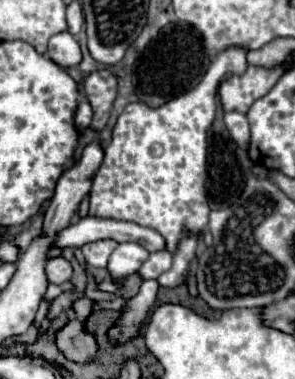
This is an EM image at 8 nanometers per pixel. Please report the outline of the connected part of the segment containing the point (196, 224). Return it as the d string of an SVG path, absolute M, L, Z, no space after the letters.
M229 46L221 50L193 90L159 108L151 108L143 102L125 106L113 128L111 142L105 148L103 162L93 176L89 216L127 220L153 228L167 240L169 252L175 252L181 232L199 234L207 226L207 137L215 118L217 88L225 76L245 72L247 52L245 46Z

